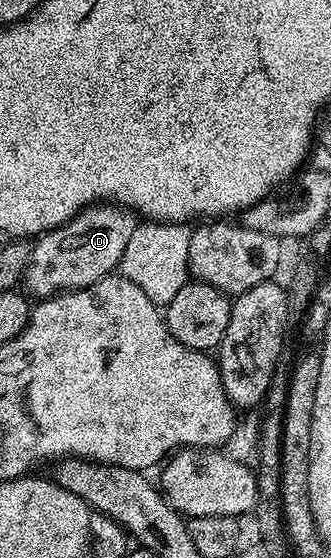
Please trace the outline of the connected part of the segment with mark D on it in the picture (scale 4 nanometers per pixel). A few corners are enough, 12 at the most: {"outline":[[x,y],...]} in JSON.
{"outline":[[100,202],[30,249],[32,297],[76,292],[118,269],[136,213]]}

